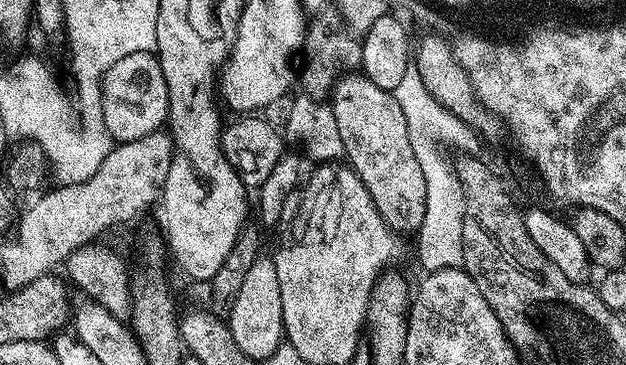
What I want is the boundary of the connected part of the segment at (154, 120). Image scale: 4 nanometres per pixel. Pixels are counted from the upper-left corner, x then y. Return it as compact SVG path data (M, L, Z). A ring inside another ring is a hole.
M140 52L119 58L103 78L101 101L105 125L116 143L135 142L135 138L158 131L169 119L169 95L156 55Z

